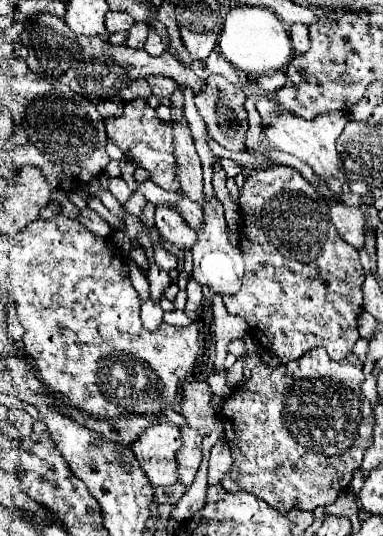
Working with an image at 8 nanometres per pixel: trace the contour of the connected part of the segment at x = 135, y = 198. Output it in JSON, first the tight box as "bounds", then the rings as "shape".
{"bounds":[124,191,146,215],"shape":[[[136,191],[136,193],[132,193],[132,197],[124,204],[124,212],[130,213],[130,215],[140,215],[144,205],[146,205],[144,195],[140,195],[140,191]]]}

